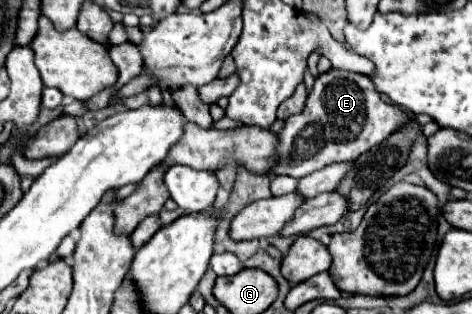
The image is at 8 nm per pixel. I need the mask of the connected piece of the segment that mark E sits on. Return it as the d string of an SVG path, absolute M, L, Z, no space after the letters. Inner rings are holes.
M330 70L316 78L304 112L288 118L276 134L278 162L266 176L302 178L334 162L352 162L368 148L384 142L404 122L408 122L408 116L396 106L382 102L368 76Z

